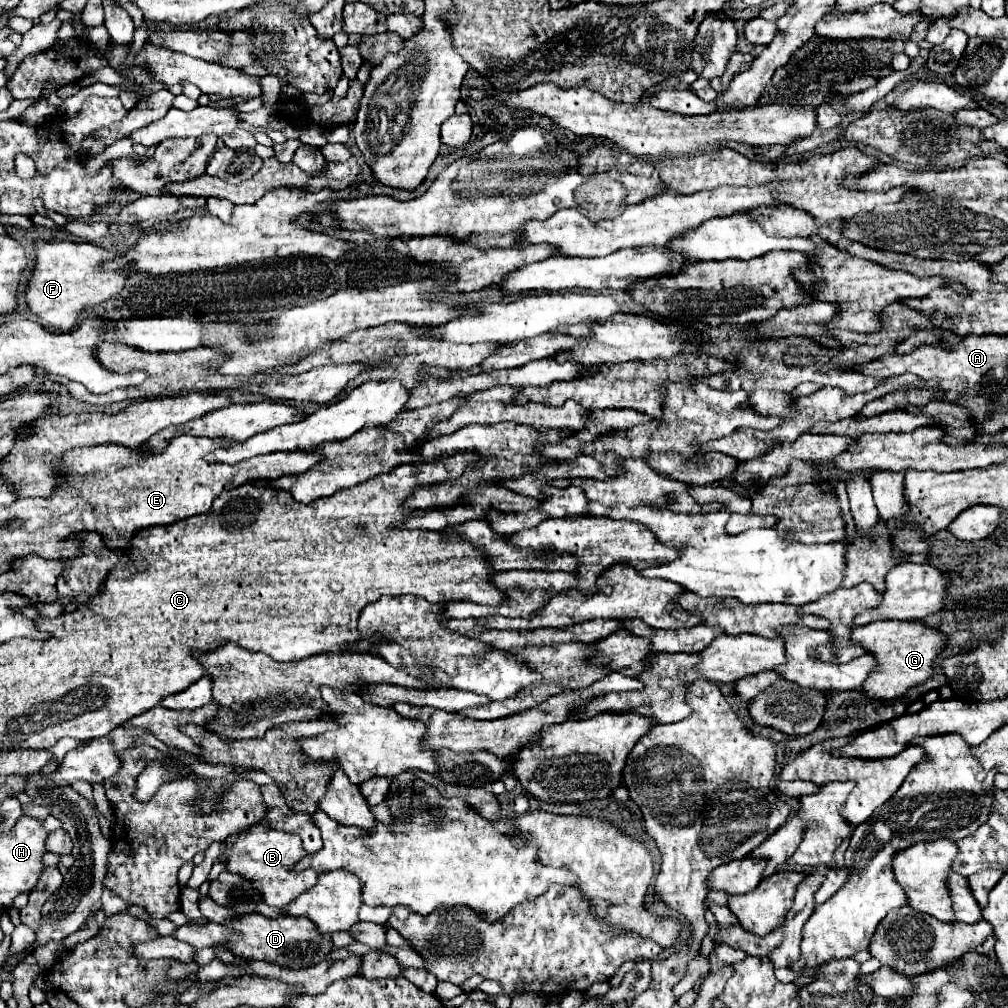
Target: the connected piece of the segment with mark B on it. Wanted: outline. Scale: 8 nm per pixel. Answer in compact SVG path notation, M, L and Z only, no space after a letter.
M255 825L241 835L223 863L231 873L241 873L245 879L255 881L255 887L263 893L267 905L285 907L289 901L295 901L295 897L305 893L305 889L311 889L319 877L319 873L313 869L305 869L301 873L293 871L293 865L301 861L301 857L305 857L305 849L301 847L301 839L297 835Z

